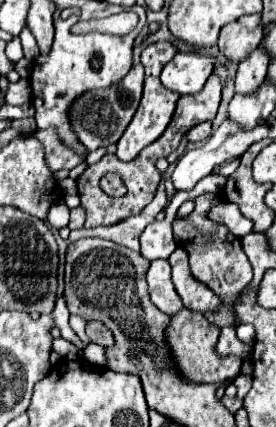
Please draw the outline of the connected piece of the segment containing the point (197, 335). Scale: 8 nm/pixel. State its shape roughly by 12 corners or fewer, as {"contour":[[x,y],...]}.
{"contour":[[200,312],[170,318],[168,344],[192,382],[240,374],[240,356],[220,356],[221,328]]}

